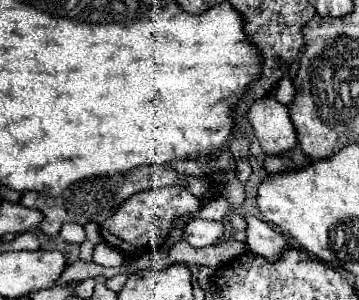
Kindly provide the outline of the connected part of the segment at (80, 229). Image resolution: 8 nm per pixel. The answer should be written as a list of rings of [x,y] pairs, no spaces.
[[[64,224],[58,234],[62,236],[62,240],[72,242],[72,244],[82,244],[86,240],[84,226],[80,226],[80,224]]]

